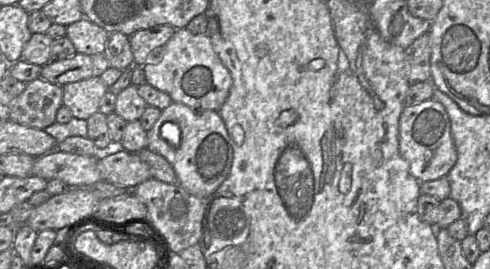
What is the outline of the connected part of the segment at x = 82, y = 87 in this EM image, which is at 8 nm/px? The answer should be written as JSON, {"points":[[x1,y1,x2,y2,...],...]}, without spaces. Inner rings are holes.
{"points":[[100,76,67,83,63,88,63,105,78,119,87,120,99,111,108,86]]}

